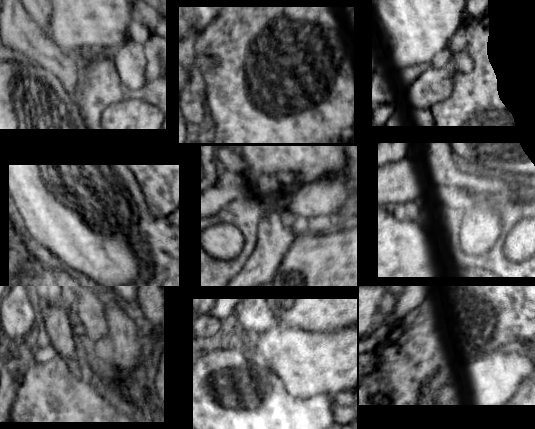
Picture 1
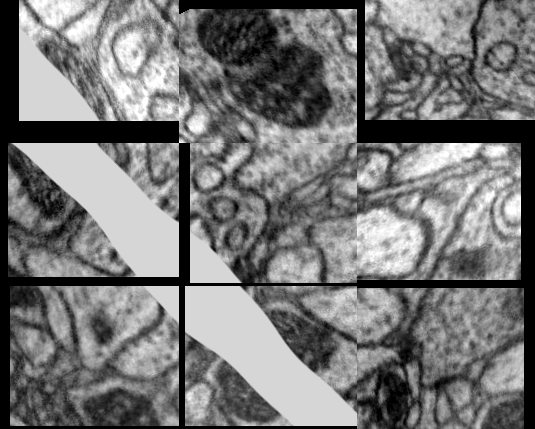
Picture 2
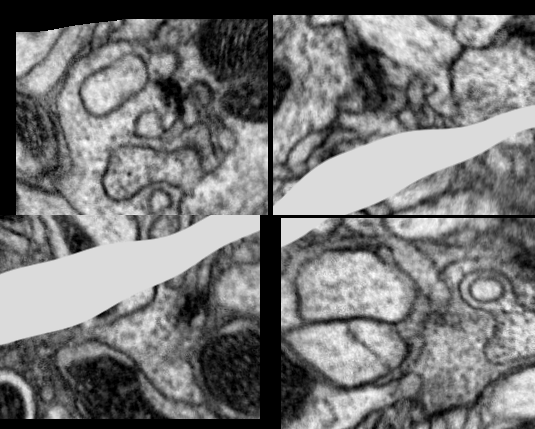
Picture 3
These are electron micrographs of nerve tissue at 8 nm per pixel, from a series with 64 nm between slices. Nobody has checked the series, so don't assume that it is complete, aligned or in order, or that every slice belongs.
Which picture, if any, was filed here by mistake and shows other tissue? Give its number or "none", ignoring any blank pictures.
none

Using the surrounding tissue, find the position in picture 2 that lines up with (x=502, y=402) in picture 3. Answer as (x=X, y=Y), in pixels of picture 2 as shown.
(x=506, y=373)

